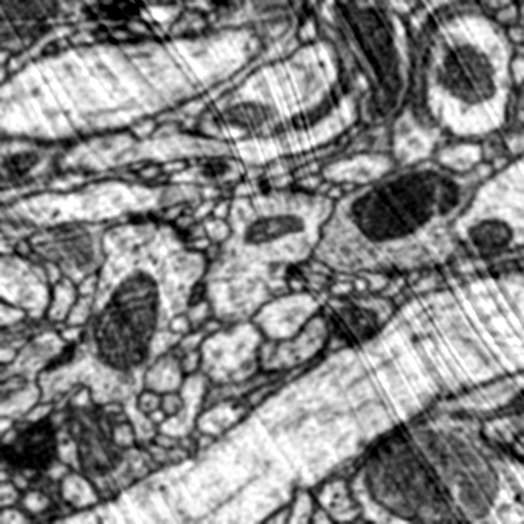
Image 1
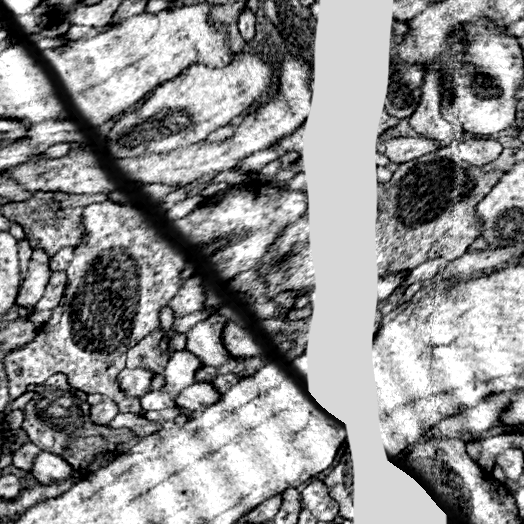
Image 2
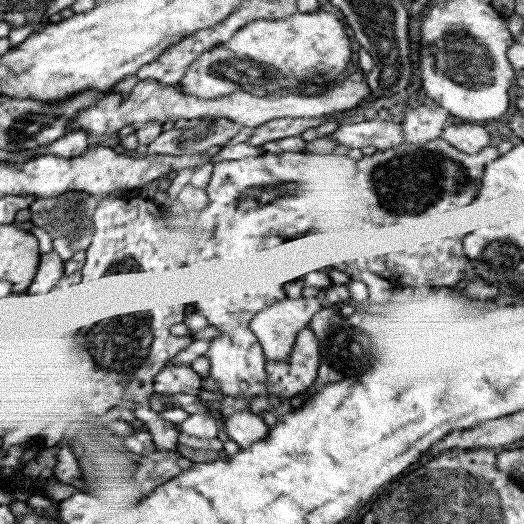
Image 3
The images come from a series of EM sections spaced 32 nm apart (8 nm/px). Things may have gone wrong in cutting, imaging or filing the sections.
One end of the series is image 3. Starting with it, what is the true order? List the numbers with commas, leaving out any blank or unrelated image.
3, 1, 2

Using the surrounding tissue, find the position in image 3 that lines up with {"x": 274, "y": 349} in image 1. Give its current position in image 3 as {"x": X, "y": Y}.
{"x": 272, "y": 367}

